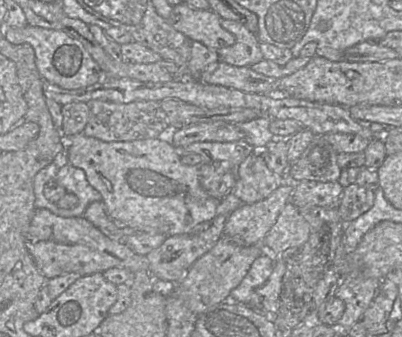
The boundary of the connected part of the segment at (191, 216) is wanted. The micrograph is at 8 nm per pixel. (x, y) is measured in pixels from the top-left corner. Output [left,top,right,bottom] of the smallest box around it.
[66,133,221,237]

